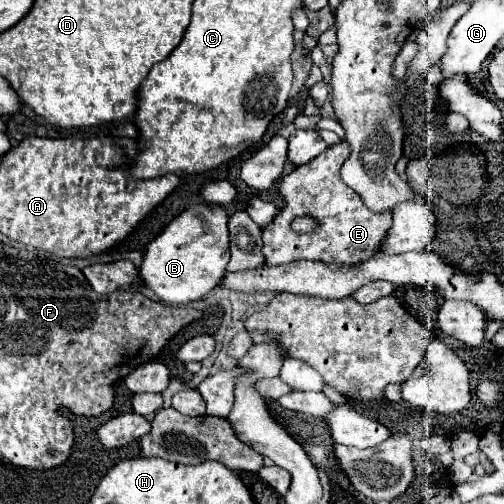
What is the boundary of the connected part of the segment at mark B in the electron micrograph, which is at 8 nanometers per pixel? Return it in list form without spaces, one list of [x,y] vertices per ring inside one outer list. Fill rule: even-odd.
[[[198,204],[174,218],[160,236],[146,246],[146,256],[140,266],[144,286],[168,306],[186,306],[200,302],[224,278],[228,252],[228,216],[224,208]]]

